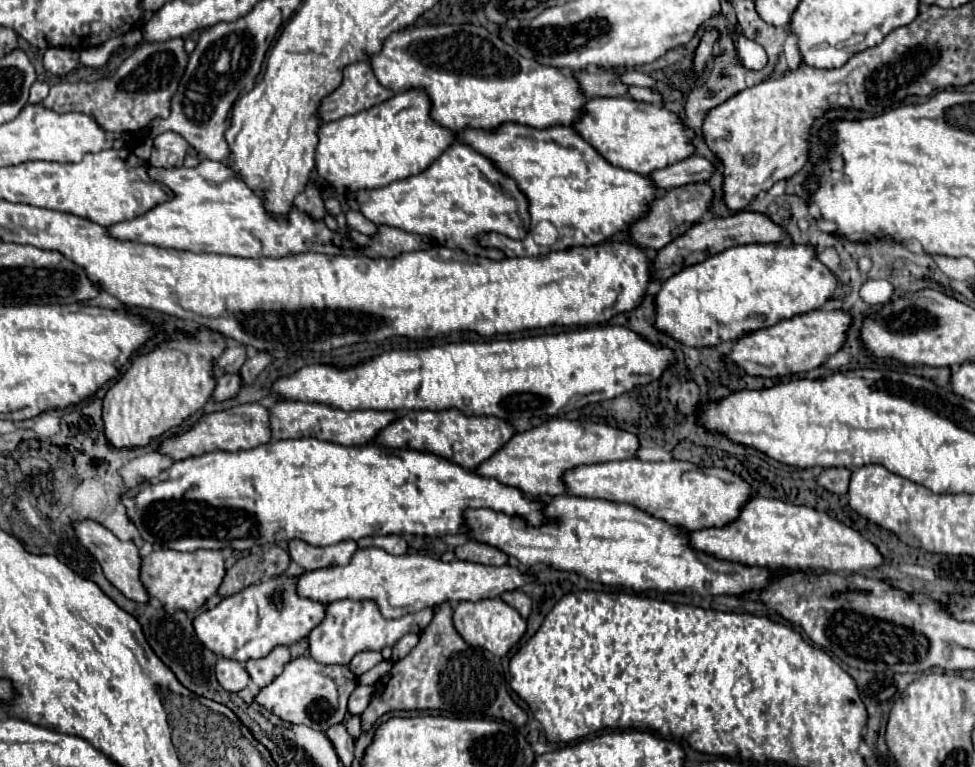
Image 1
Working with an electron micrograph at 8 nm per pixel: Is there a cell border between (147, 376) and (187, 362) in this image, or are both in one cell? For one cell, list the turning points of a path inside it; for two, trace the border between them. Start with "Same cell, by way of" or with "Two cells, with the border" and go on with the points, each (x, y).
Same cell, by way of (167, 371)

